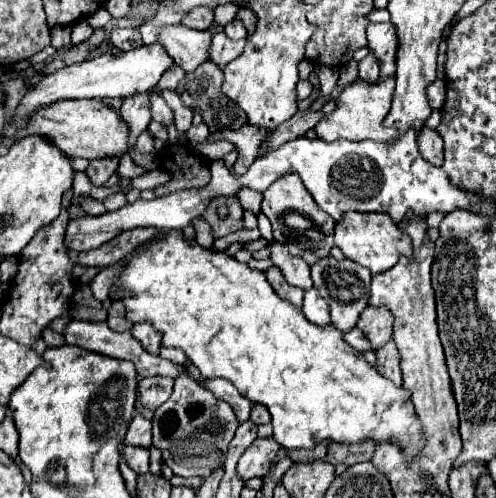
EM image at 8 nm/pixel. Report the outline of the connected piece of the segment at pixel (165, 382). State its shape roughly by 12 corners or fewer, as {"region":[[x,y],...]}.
{"region":[[172,377],[138,383],[140,401],[156,411],[172,395]]}

